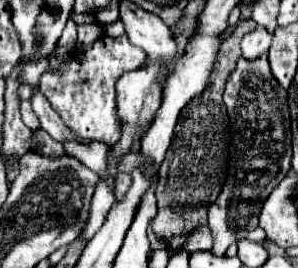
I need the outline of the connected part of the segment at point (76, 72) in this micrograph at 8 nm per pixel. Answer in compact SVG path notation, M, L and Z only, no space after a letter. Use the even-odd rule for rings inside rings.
M127 35L111 39L99 37L93 47L77 51L77 55L63 65L59 73L41 75L41 93L49 99L51 107L59 113L69 129L85 139L95 139L113 147L119 141L119 117L115 111L115 83L119 75L135 71L147 63L147 55L129 43Z

